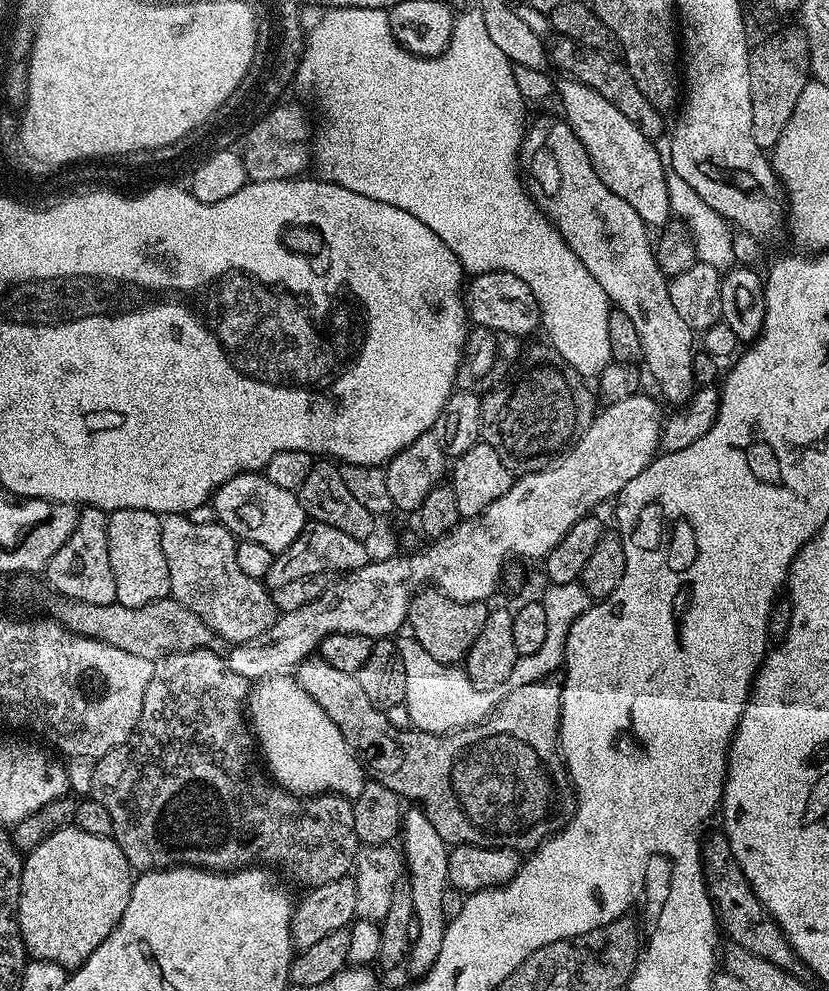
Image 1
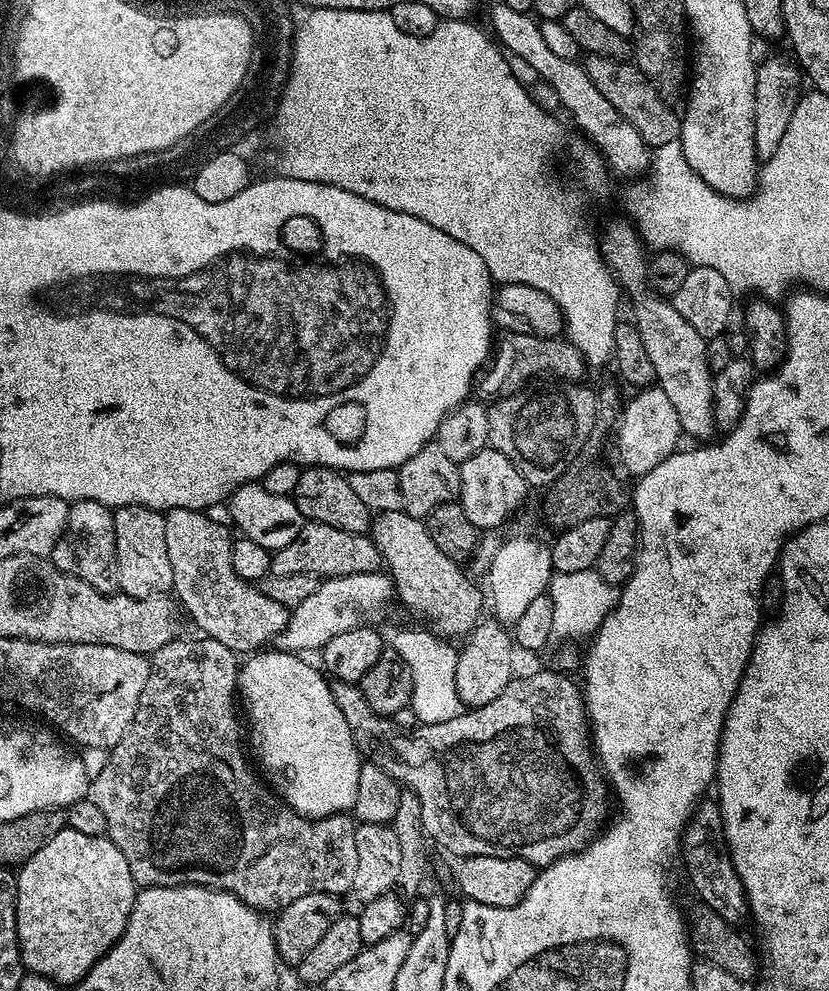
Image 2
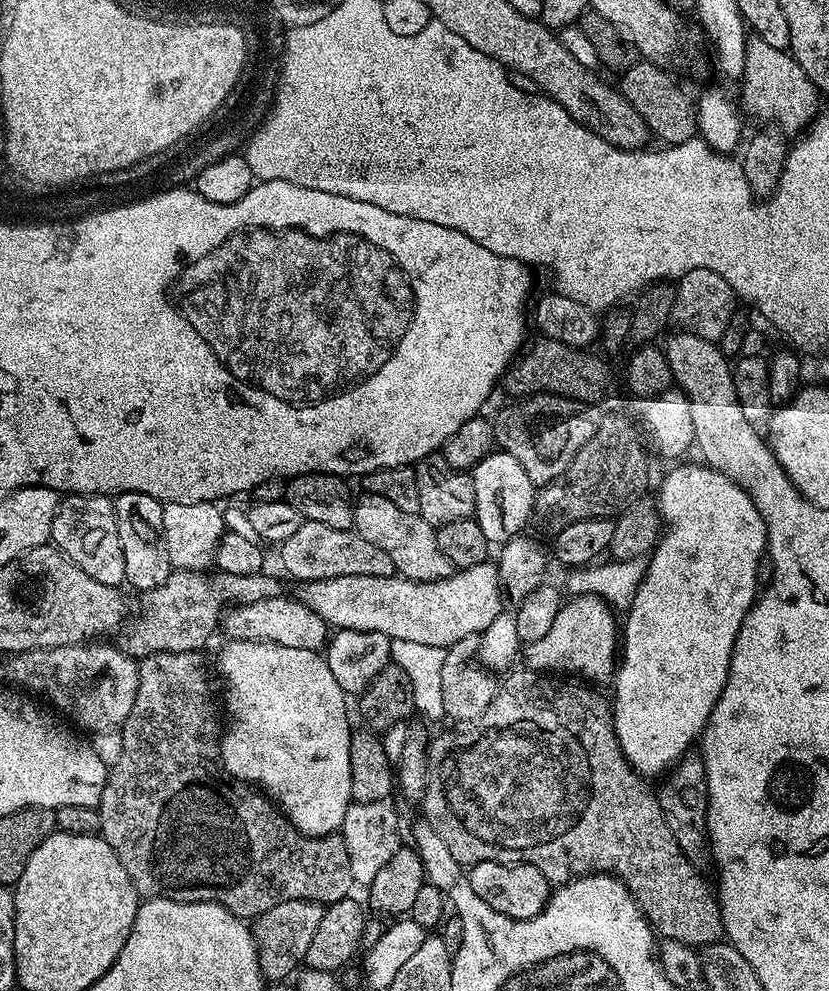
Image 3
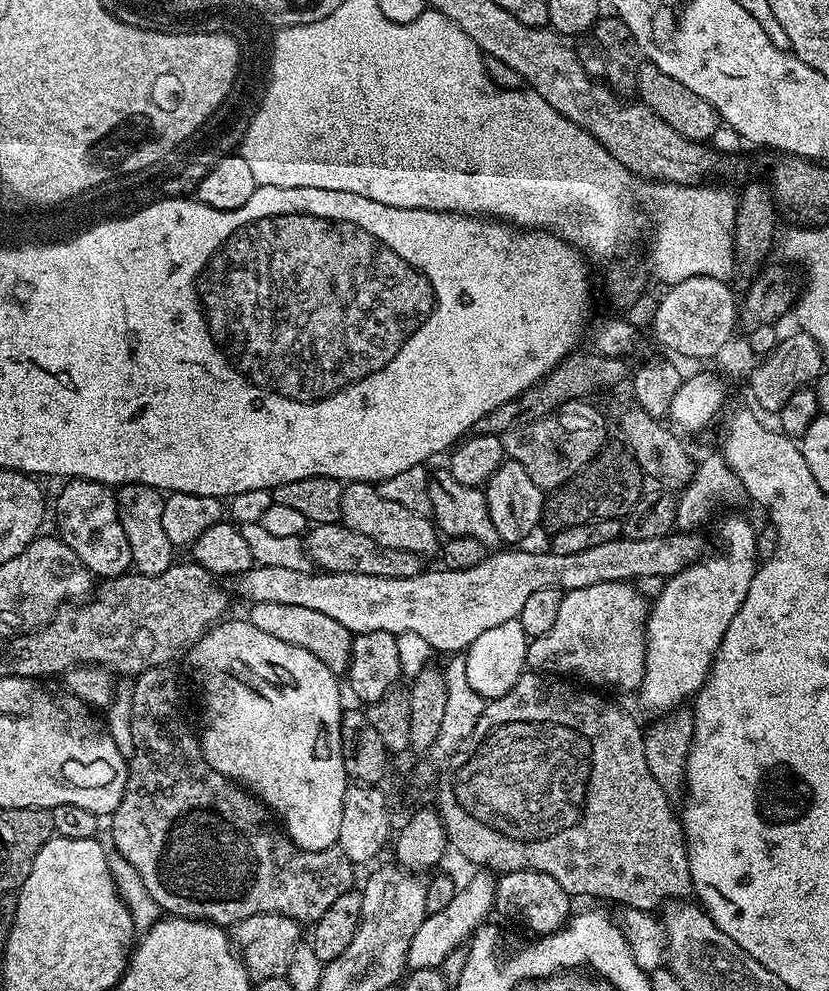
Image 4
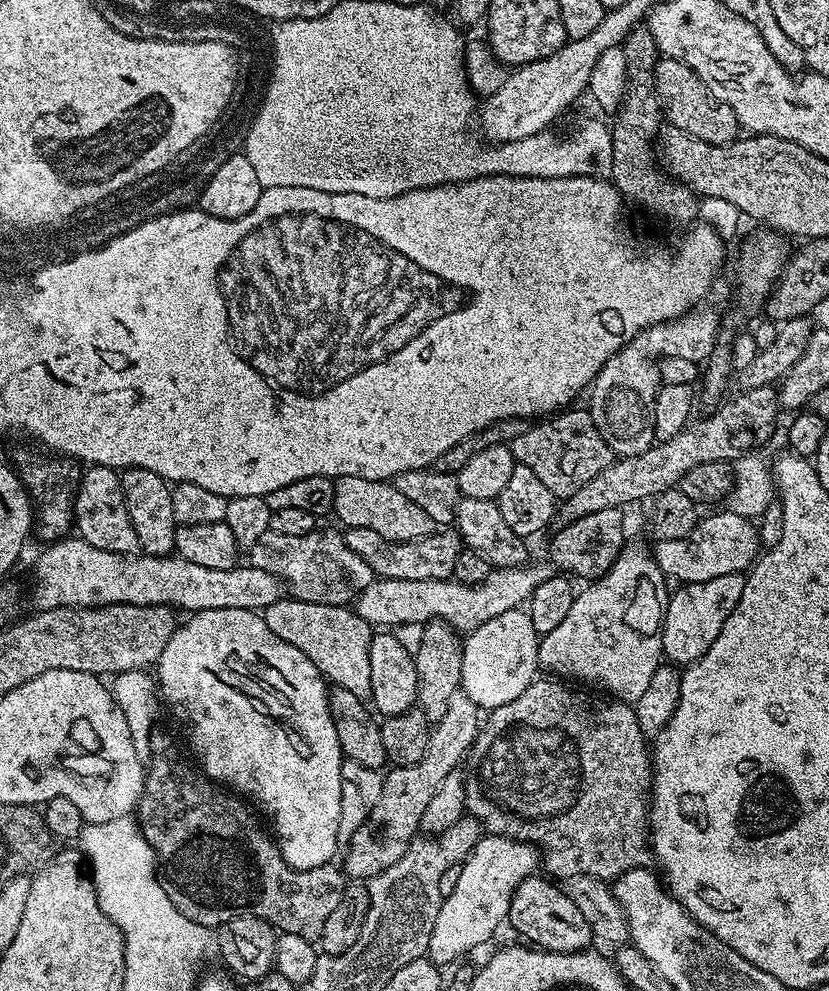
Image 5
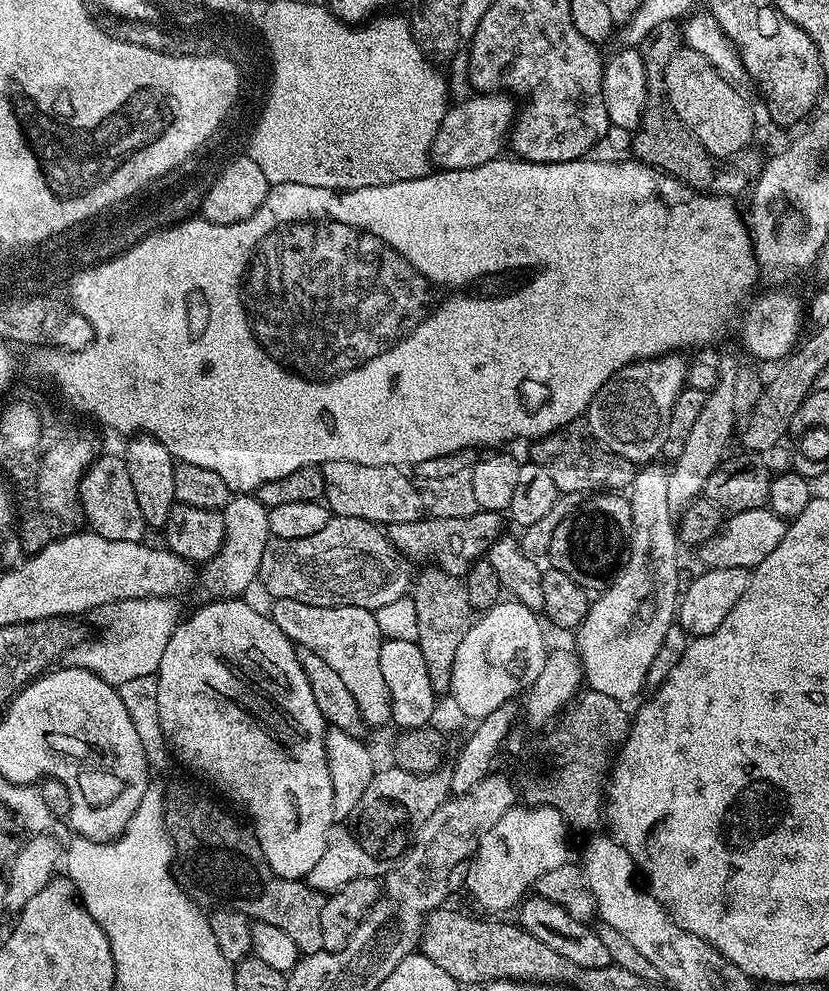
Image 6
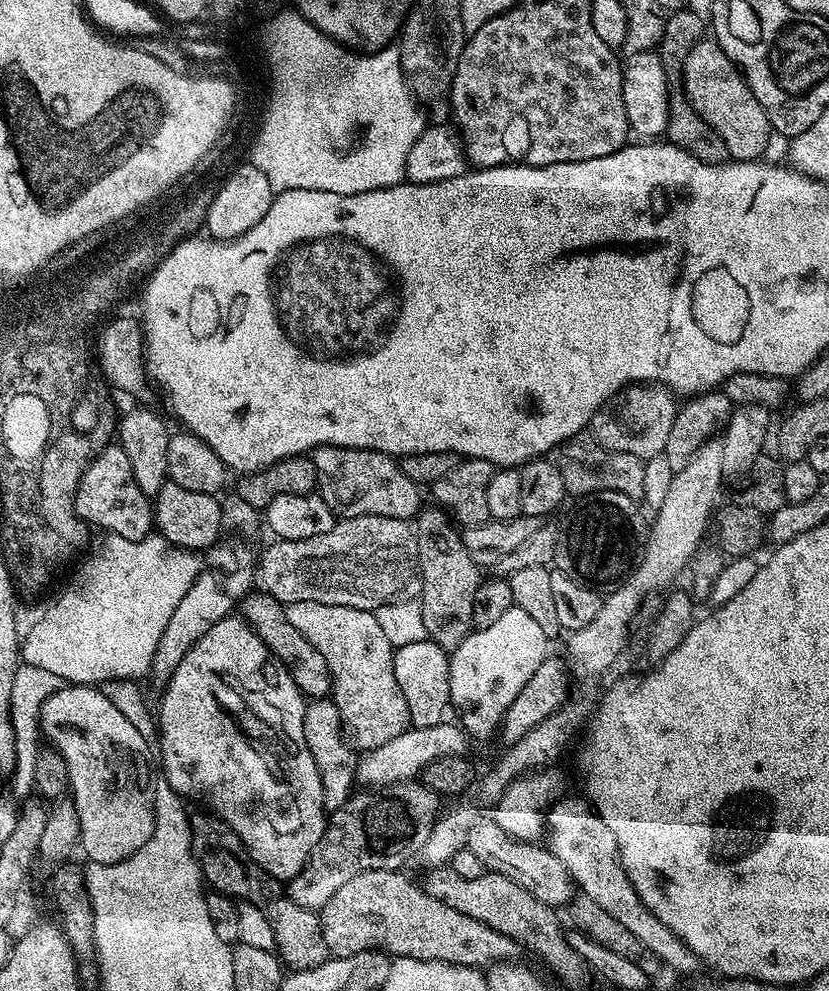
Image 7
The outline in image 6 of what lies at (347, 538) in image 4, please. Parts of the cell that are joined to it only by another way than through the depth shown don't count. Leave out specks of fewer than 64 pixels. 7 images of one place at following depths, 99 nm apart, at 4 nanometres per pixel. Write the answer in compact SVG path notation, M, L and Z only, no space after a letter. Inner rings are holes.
M479 511L475 512L473 516L467 516L466 518L438 518L437 516L428 516L427 518L421 518L414 522L406 522L405 524L390 524L387 525L386 531L392 545L399 550L401 556L407 558L409 561L415 562L417 560L420 566L435 566L446 570L446 574L463 578L467 576L472 565L477 560L483 560L487 557L492 543L505 535L504 520L505 517L501 513Z

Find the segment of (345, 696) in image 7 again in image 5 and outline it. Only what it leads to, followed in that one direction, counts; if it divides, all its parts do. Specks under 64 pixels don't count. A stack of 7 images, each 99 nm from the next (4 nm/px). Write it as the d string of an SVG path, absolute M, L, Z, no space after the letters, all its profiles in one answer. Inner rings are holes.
M285 598L263 608L262 615L266 626L270 626L270 630L282 638L282 642L298 646L298 650L302 650L302 654L314 662L329 685L350 690L350 694L361 698L371 697L370 642L374 628L351 607Z

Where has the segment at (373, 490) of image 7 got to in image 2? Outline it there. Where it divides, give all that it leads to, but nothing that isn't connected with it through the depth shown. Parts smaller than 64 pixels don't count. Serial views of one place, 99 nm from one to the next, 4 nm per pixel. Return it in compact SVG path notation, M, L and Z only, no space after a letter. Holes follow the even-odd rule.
M403 510L398 512L382 512L371 521L370 535L372 541L376 543L376 549L380 552L380 559L387 575L392 578L394 592L398 600L406 604L414 615L428 620L429 625L427 627L437 637L452 638L450 636L460 636L459 638L464 638L480 623L482 619L480 611L484 608L484 600L486 604L485 593L483 596L464 577L464 572L460 569L463 567L457 561L452 560L446 554L442 554L442 550L438 550L438 545L430 539L428 526L424 520L414 518L410 514L403 512Z

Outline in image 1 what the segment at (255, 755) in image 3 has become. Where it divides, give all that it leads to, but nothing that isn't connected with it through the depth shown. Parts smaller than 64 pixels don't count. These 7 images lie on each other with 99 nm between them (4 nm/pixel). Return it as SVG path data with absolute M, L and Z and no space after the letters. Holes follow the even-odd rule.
M295 675L265 676L251 689L246 712L259 755L271 779L281 788L301 798L321 794L354 798L362 794L365 765L360 763L346 738L342 738L342 730L330 722L330 714L302 690Z

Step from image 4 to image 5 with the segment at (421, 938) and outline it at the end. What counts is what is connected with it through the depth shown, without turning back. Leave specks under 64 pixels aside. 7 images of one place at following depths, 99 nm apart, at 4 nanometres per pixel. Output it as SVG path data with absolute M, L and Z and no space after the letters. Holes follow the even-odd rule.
M483 835L459 867L458 883L453 893L444 898L443 903L440 904L438 919L434 924L434 930L431 931L426 953L429 960L437 966L445 966L444 964L456 959L459 961L462 958L460 956L472 948L486 943L500 924L503 925L507 921L514 890L521 885L526 877L535 873L537 866L538 854L531 845L527 845L523 841L511 840L508 836Z

